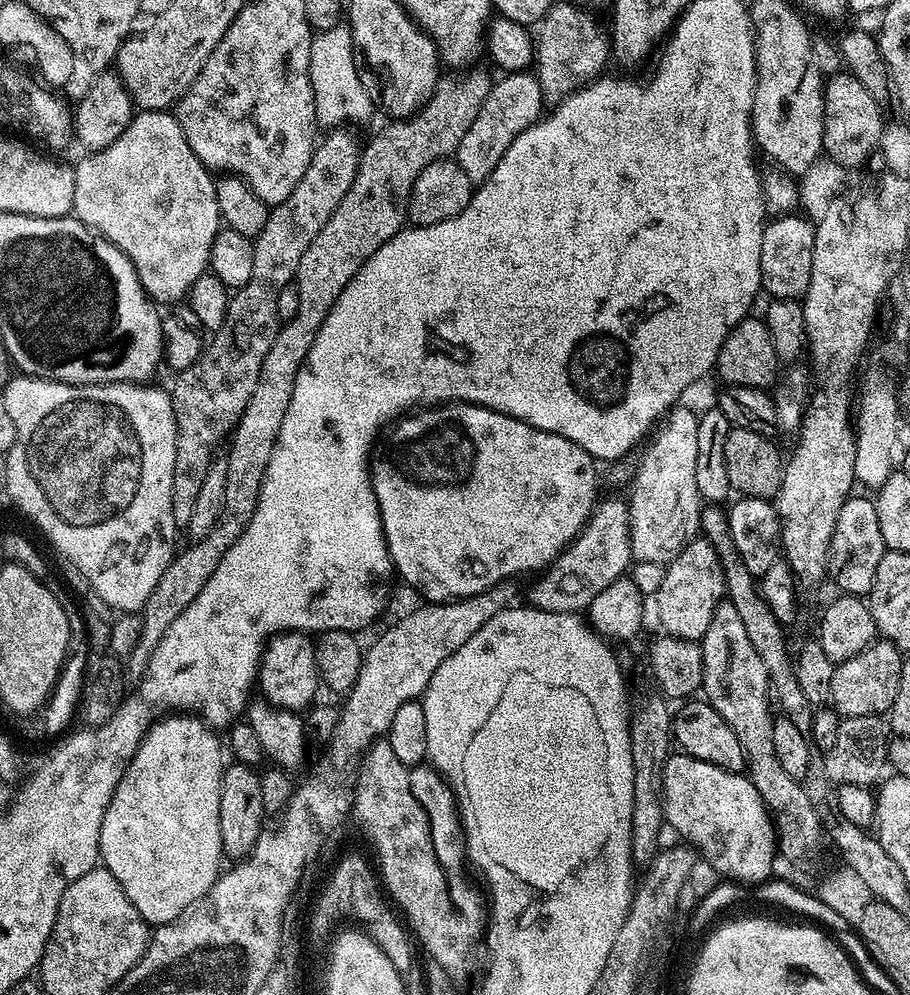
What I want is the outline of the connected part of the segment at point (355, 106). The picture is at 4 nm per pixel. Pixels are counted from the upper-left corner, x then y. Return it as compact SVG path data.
M341 22L330 30L313 35L308 73L310 86L314 90L316 122L321 129L331 130L347 124L364 124L371 118L374 101L366 86L362 86L362 78L358 78L352 29L347 23Z

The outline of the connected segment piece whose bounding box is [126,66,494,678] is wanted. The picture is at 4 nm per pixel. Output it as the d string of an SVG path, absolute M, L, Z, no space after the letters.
M472 66L467 71L441 75L432 96L417 112L388 122L392 124L386 125L369 144L367 141L363 145L358 174L350 190L346 190L346 198L338 202L338 210L330 214L330 222L318 230L318 238L310 242L300 259L294 281L298 314L294 314L294 318L287 321L274 338L274 346L270 346L262 361L262 370L258 370L256 389L250 394L244 413L235 421L232 445L224 456L226 494L223 495L221 514L205 537L189 543L185 552L184 549L177 551L158 586L154 586L154 594L146 598L139 613L142 634L132 653L126 657L129 677L143 676L158 642L166 630L170 630L174 618L178 618L178 614L182 614L182 610L198 598L198 590L206 586L210 574L218 570L218 562L222 562L226 550L238 542L250 522L282 418L286 418L286 410L290 406L290 394L294 394L298 370L304 365L306 354L310 354L310 346L314 346L318 330L361 266L405 227L410 194L414 190L414 182L418 182L418 174L422 174L430 162L447 160L455 154L458 142L462 142L466 130L470 130L470 122L478 118L478 110L482 110L482 102L486 102L486 94L490 94L494 83L494 76L480 67Z

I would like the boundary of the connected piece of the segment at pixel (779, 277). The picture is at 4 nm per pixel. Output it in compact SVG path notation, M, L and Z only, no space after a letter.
M780 214L769 219L762 234L760 286L774 300L800 300L810 286L810 258L814 254L815 223L801 214Z

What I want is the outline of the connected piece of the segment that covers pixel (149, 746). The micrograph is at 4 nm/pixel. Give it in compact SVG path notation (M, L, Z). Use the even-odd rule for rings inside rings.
M168 714L157 720L142 738L132 761L126 766L126 770L114 790L114 798L110 798L110 806L102 818L100 860L103 867L107 868L110 874L114 874L114 878L118 878L118 886L122 886L122 890L126 890L126 898L130 898L130 902L134 902L134 910L138 910L138 914L148 921L149 925L159 926L181 916L191 904L198 903L208 893L210 886L214 886L214 882L220 877L222 871L220 860L222 861L224 856L224 847L222 846L218 810L220 809L220 780L224 776L226 759L224 760L223 754L220 753L221 737L219 740L215 735L219 736L195 714Z

